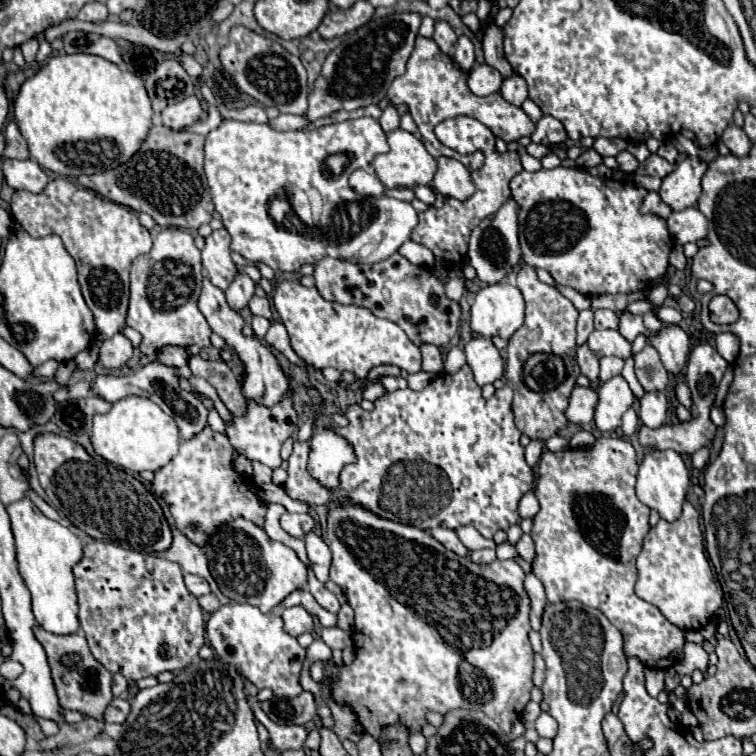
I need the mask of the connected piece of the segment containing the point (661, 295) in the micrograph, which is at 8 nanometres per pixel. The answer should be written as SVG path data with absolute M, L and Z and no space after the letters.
M663 283L653 286L646 299L649 300L655 308L660 307L663 305L665 299L668 296L668 290Z

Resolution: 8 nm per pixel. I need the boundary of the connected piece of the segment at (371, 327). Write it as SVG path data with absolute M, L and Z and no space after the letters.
M284 280L274 290L274 308L276 308L280 320L284 322L286 330L290 334L290 344L292 344L294 352L306 364L314 366L316 370L322 370L322 368L328 368L328 366L336 368L340 372L348 370L348 372L354 374L354 380L362 382L366 378L366 374L370 372L370 368L378 366L378 364L396 364L406 372L419 372L422 368L420 348L404 334L404 330L390 320L374 316L364 306L328 302L320 296L320 292L316 288L306 288L298 280Z

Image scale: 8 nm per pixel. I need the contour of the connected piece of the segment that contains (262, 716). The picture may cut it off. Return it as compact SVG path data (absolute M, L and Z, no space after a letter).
M255 696L248 698L251 708L256 719L266 726L266 730L270 732L270 740L272 740L272 748L274 752L282 752L282 750L298 750L304 746L304 740L308 736L308 730L304 726L280 726L274 724L266 713L261 709L260 702Z

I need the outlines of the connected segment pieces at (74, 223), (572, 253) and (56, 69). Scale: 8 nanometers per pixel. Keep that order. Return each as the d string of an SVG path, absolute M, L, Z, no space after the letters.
M54 178L40 194L16 190L10 202L14 220L32 236L58 234L64 248L78 266L78 282L88 308L94 314L98 338L112 338L126 324L128 310L128 272L136 256L152 248L150 232L140 224L138 214L128 206L102 198L90 188L78 186L66 178Z
M552 168L526 172L522 170L510 182L512 198L518 202L520 222L520 248L522 260L532 268L548 270L562 286L570 286L586 296L598 294L630 294L648 290L652 282L658 282L668 270L668 254L672 248L672 236L666 228L666 220L654 214L642 214L642 198L646 190L614 178L592 176L580 168Z
M56 54L24 84L14 100L16 124L28 142L30 156L60 176L96 174L130 160L144 142L152 124L152 106L144 88L144 80L132 72L120 70L116 64L92 54Z

